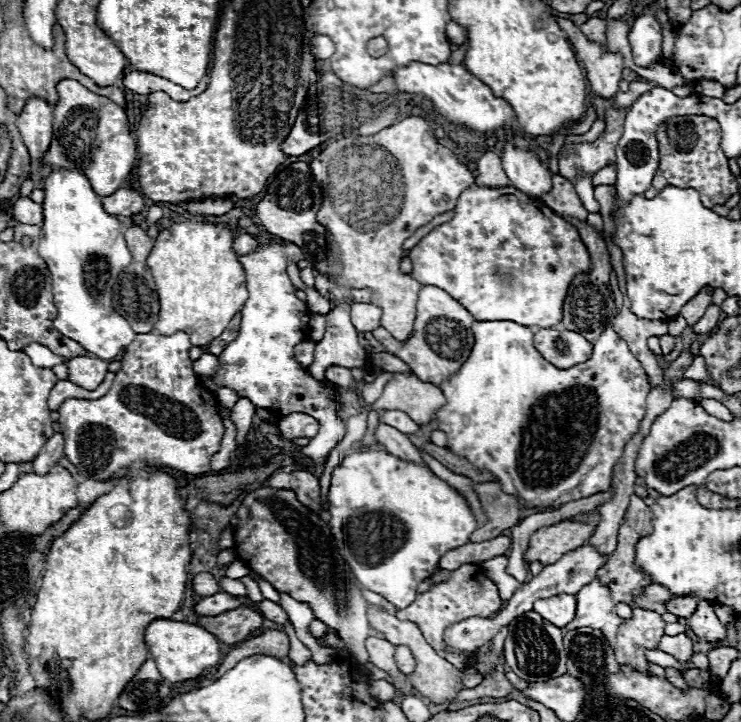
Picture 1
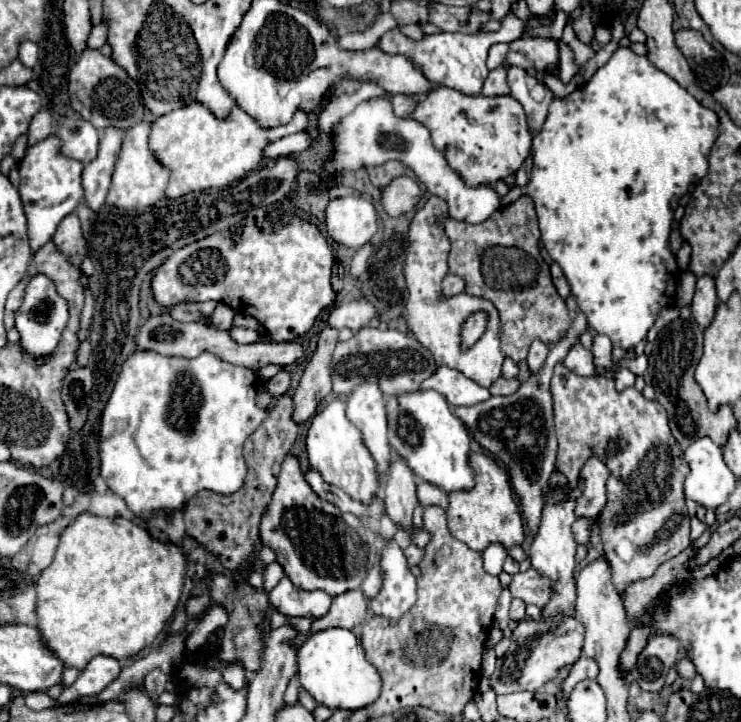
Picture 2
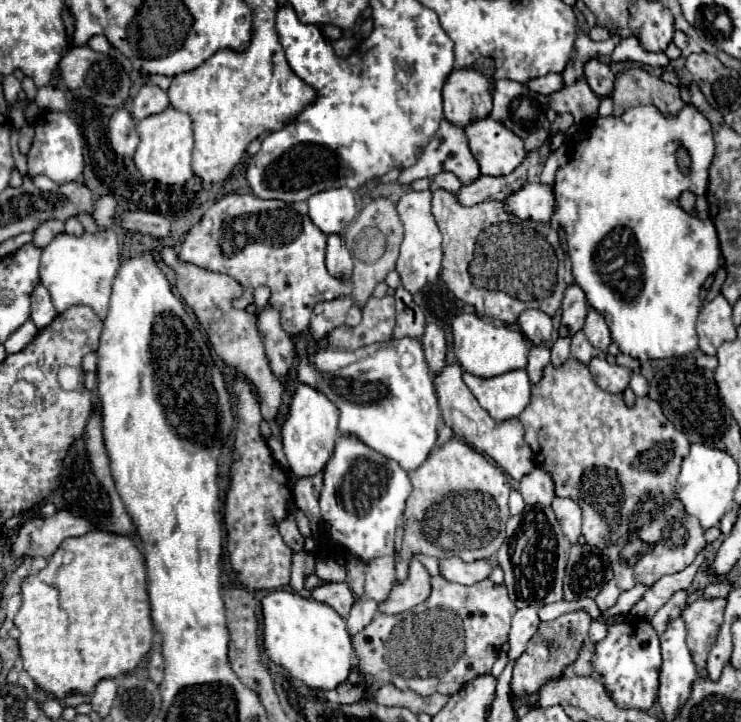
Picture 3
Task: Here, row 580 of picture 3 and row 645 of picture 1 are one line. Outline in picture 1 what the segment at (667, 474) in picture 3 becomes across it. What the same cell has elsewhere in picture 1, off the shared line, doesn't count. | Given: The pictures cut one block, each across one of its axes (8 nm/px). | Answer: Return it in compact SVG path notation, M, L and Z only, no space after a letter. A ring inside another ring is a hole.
M632 606L634 616L626 620L616 636L616 660L618 664L628 664L638 672L648 672L648 660L642 648L656 648L658 640L664 636L664 620L654 610L642 610Z

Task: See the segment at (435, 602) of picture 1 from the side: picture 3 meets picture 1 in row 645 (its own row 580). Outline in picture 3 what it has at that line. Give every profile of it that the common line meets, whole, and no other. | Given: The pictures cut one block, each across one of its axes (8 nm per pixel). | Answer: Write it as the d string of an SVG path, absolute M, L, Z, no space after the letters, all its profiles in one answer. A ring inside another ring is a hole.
M432 576L430 582L432 582L432 594L428 596L426 602L396 616L376 614L372 622L352 638L358 672L362 676L372 678L370 686L378 688L392 684L398 690L412 690L420 696L430 696L434 692L456 694L468 680L482 674L490 674L502 644L508 640L510 622L516 612L516 606L508 598L504 586L496 586L494 582L460 586L460 584L450 584L442 576Z

